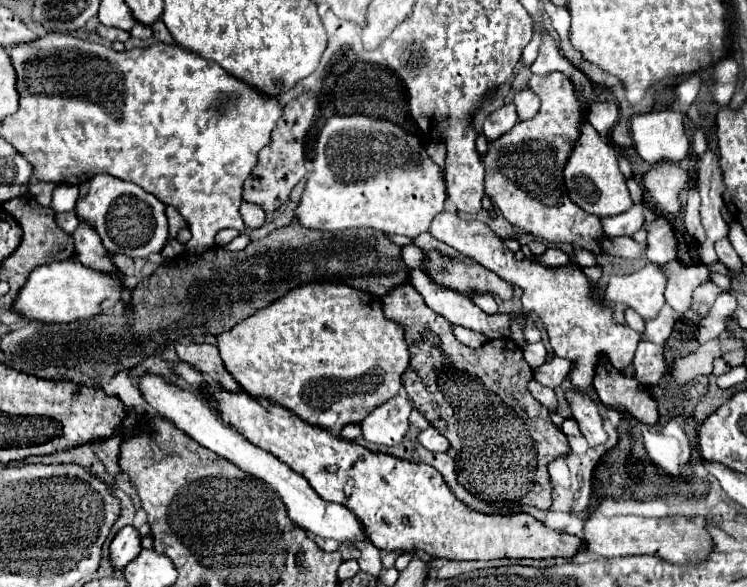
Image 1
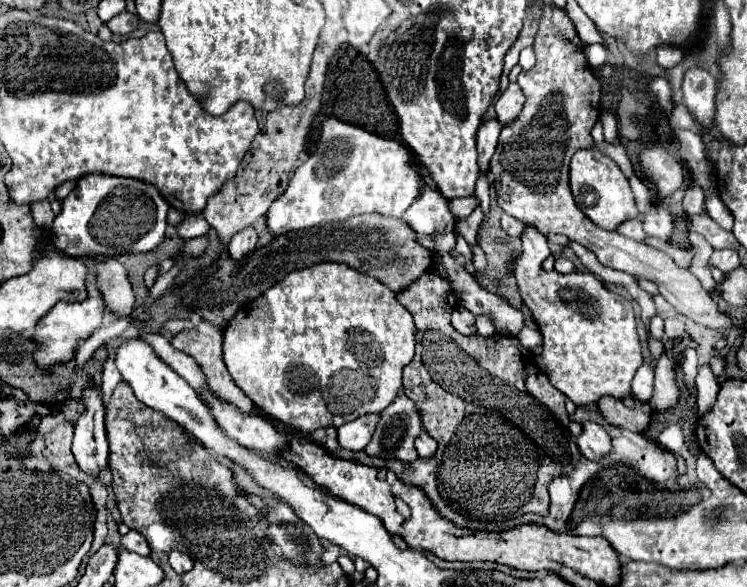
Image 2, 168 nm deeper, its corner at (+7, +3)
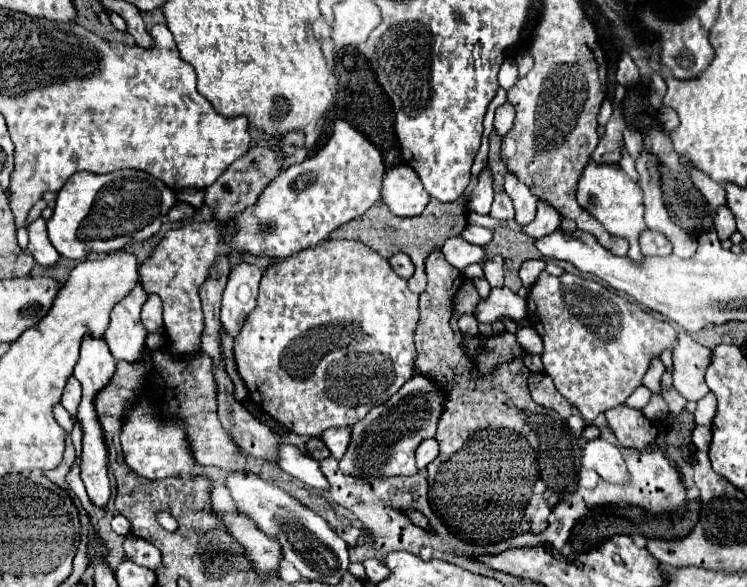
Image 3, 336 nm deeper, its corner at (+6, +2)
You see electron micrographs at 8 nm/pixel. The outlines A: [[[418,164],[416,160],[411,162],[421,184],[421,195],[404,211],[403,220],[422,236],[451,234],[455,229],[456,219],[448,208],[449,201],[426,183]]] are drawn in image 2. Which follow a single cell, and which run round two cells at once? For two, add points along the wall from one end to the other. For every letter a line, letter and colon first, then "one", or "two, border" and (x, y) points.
A: one

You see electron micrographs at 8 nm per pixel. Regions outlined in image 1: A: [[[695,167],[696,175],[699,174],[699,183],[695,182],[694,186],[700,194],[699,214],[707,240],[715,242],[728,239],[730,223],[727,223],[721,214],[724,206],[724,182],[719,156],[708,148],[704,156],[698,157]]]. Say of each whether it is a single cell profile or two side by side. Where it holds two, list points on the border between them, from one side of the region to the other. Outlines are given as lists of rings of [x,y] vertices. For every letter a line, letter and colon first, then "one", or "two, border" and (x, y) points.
A: one

